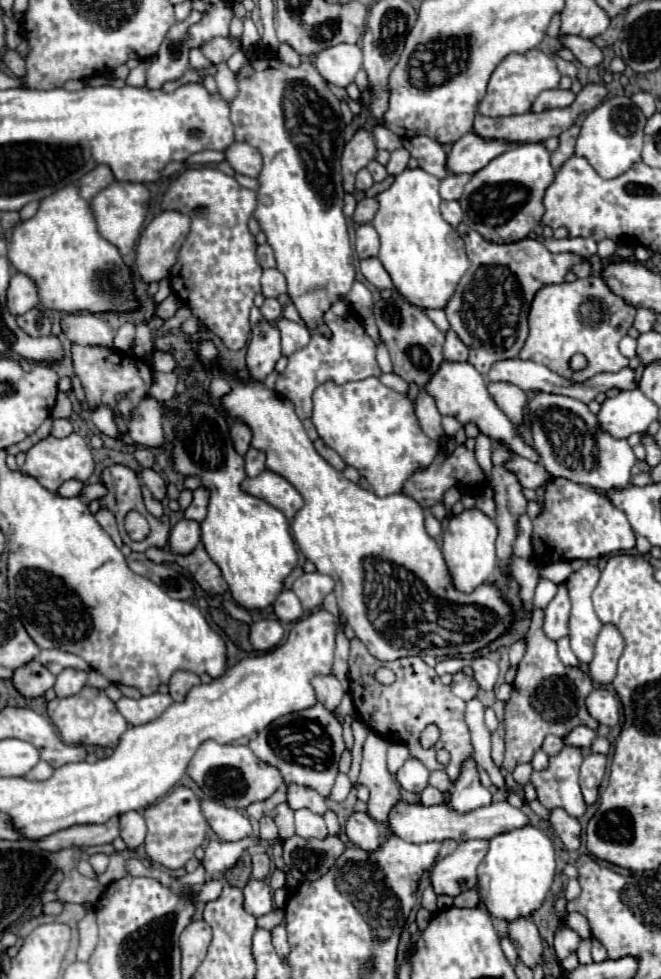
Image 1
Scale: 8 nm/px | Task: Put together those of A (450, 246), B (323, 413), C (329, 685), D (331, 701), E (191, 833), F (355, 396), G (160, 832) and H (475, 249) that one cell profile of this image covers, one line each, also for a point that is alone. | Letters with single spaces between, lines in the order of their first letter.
A
B F
C D
E G
H

